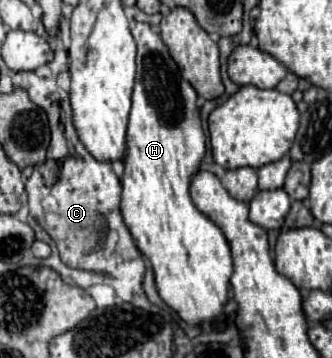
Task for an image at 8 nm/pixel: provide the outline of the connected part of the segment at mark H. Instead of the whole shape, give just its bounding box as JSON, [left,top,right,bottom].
[121,23,233,325]

